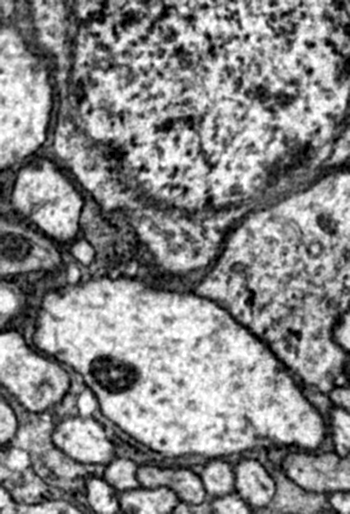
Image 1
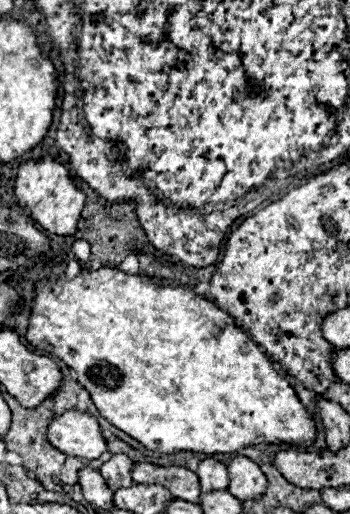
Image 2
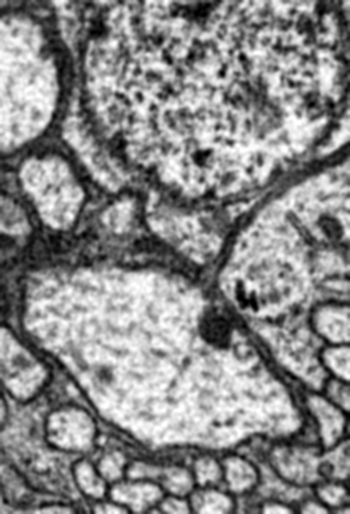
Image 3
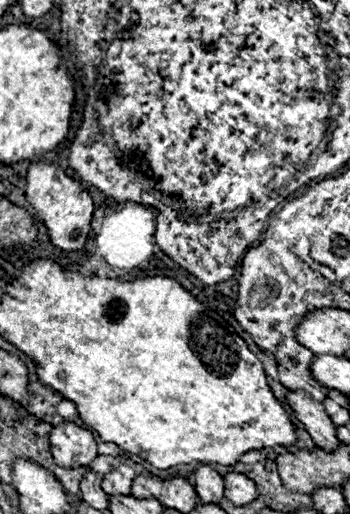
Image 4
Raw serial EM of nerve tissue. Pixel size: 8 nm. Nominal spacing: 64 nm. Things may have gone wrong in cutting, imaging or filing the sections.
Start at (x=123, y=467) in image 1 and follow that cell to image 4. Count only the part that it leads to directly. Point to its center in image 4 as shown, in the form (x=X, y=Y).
(x=117, y=482)

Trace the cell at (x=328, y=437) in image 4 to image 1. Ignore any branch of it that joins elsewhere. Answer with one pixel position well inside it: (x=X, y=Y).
(x=344, y=429)

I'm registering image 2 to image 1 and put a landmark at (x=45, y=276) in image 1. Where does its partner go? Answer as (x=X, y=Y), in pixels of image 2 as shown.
(x=45, y=276)

